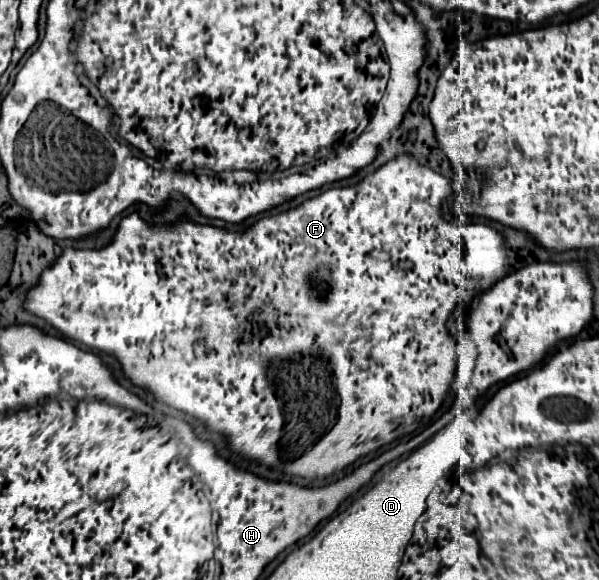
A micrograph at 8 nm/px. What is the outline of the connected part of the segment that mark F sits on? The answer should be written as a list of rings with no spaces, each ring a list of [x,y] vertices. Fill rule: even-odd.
[[[398,154],[378,170],[370,172],[358,184],[330,188],[282,214],[264,216],[244,232],[232,232],[228,228],[216,228],[210,224],[196,224],[186,216],[170,226],[154,226],[142,220],[140,212],[132,212],[130,216],[122,218],[112,242],[106,246],[88,250],[72,246],[64,248],[54,264],[50,264],[40,274],[38,282],[26,290],[22,308],[42,318],[56,332],[60,332],[62,338],[114,356],[120,362],[124,376],[132,384],[150,390],[158,402],[164,402],[170,408],[200,420],[208,432],[224,436],[234,454],[246,460],[254,460],[270,470],[282,472],[284,476],[324,480],[354,464],[356,460],[394,442],[394,430],[408,414],[414,414],[416,420],[422,420],[426,416],[432,418],[440,410],[456,382],[460,364],[460,352],[456,348],[458,342],[446,324],[452,322],[454,310],[458,306],[468,308],[472,304],[472,296],[480,296],[506,276],[506,240],[498,230],[486,224],[456,224],[442,218],[442,204],[452,194],[454,178],[426,168],[414,154]],[[174,232],[182,232],[182,240]],[[156,260],[162,265],[162,275],[156,270]],[[263,329],[270,330],[266,338],[260,336],[259,331]]]

